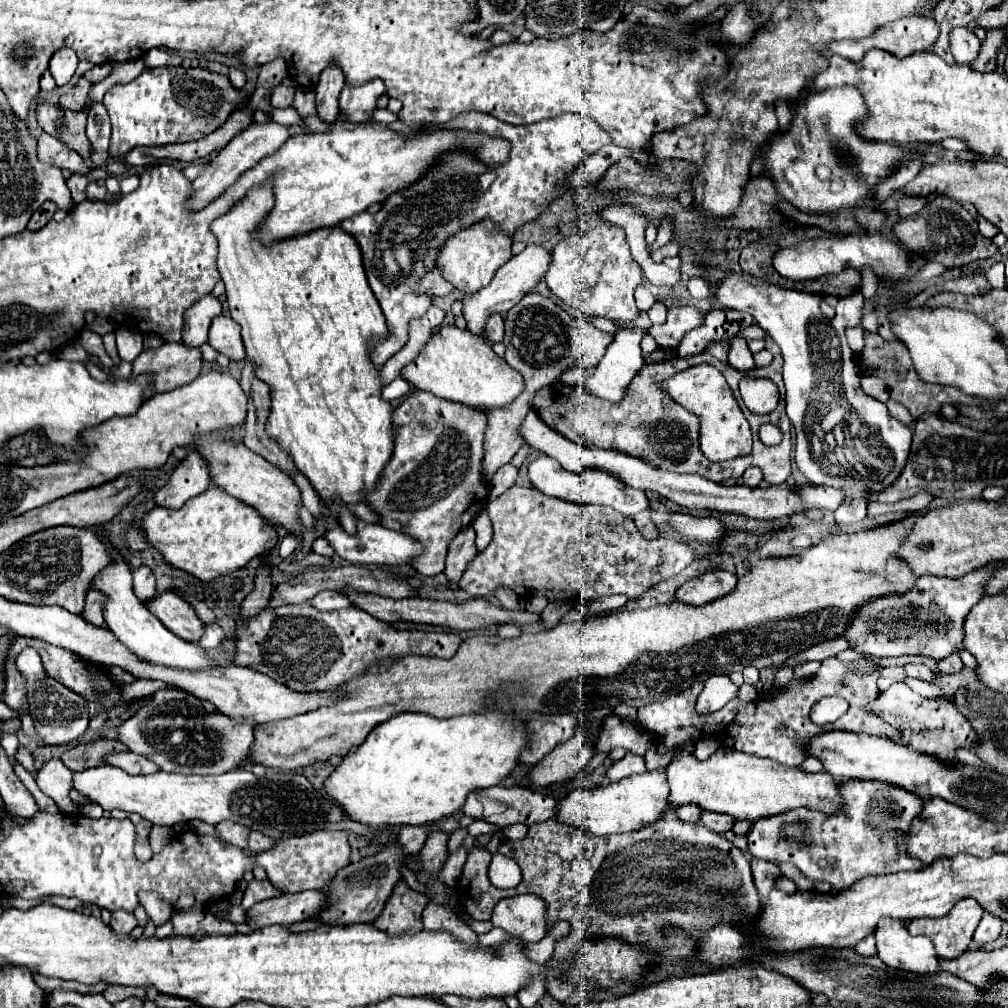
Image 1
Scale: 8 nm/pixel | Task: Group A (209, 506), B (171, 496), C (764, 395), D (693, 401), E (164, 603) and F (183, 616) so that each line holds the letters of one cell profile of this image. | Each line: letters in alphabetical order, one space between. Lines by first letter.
A
B
C
D
E F

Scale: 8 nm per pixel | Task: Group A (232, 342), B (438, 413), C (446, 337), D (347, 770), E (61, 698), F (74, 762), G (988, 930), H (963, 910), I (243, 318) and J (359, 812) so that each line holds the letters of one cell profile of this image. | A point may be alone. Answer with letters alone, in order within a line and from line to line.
A
B
C
D J
E
F
G
H
I

